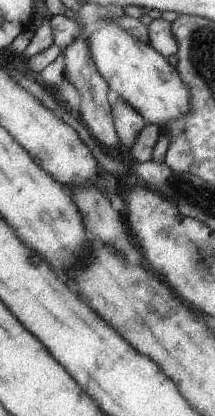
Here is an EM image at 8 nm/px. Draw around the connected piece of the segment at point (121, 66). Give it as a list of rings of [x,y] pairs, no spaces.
[[[111,19],[99,20],[97,30],[89,34],[89,50],[93,54],[93,60],[101,76],[107,81],[108,87],[115,90],[125,101],[127,101],[147,123],[156,124],[162,129],[169,122],[181,118],[191,110],[191,94],[189,86],[185,86],[175,66],[169,64],[169,60],[159,54],[149,43],[141,42],[132,34],[127,34],[122,26],[117,26]]]

